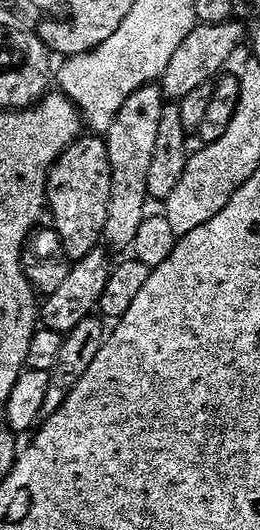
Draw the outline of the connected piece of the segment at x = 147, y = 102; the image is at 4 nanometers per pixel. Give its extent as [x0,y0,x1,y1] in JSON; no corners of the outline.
[102,82,165,248]

